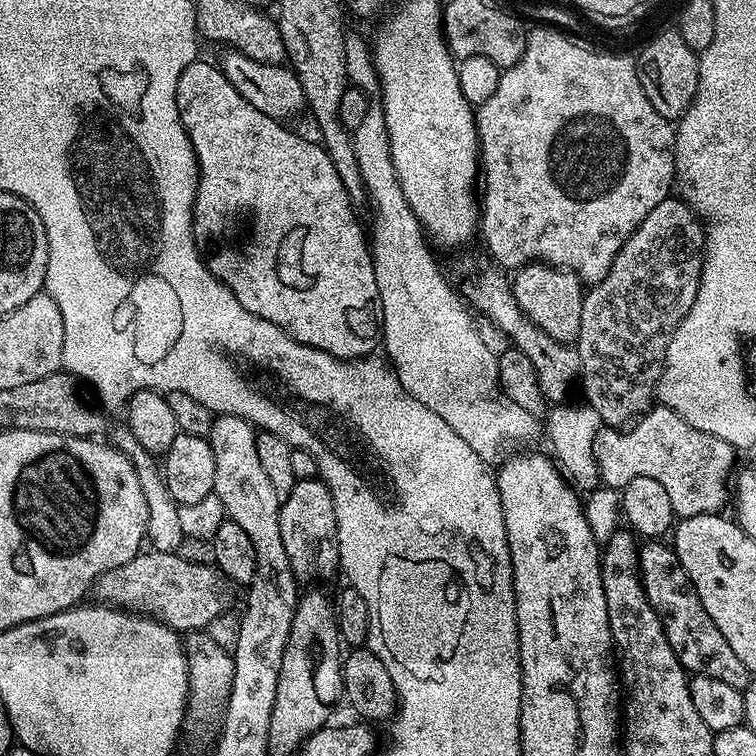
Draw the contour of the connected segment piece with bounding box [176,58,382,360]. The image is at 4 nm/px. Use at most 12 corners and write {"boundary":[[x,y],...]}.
{"boundary":[[178,78],[192,233],[250,314],[373,355],[370,240],[315,139]]}

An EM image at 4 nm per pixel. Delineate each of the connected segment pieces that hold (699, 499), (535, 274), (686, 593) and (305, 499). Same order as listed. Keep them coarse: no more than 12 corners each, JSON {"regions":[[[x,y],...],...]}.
{"regions":[[[649,408],[601,427],[601,485],[666,486],[680,518],[729,503],[737,449]],[[566,268],[511,273],[522,310],[558,342],[575,345],[585,285]],[[650,540],[640,581],[692,676],[741,690],[754,674],[706,614],[675,549]],[[297,479],[280,533],[297,581],[340,567],[334,498]]]}

